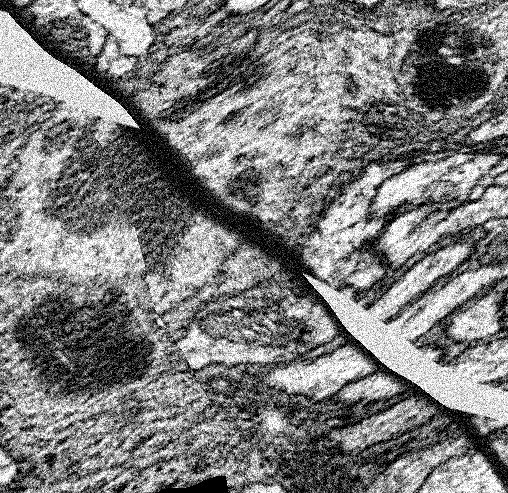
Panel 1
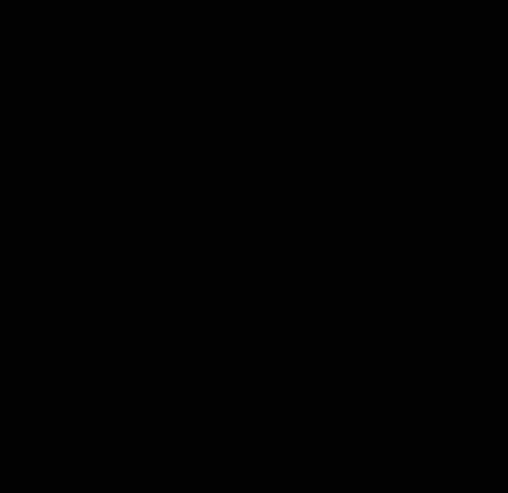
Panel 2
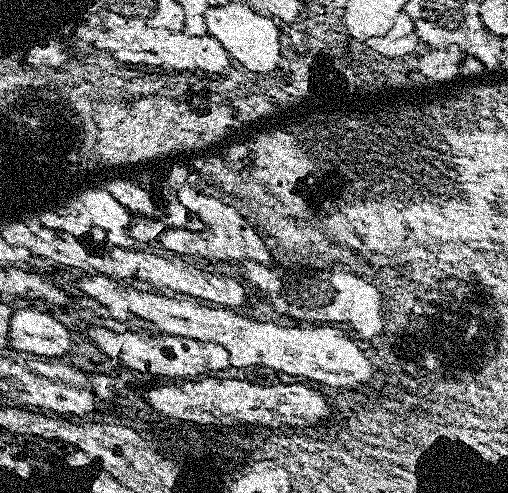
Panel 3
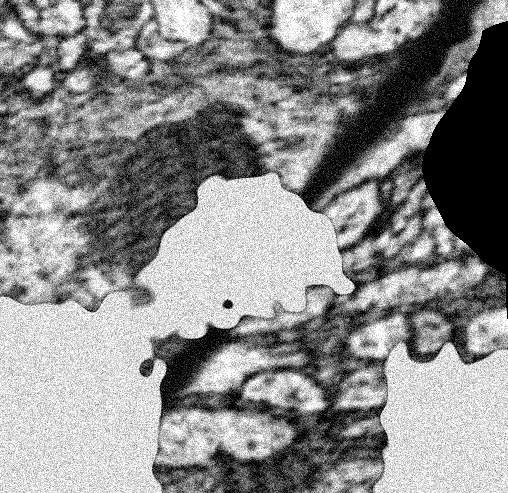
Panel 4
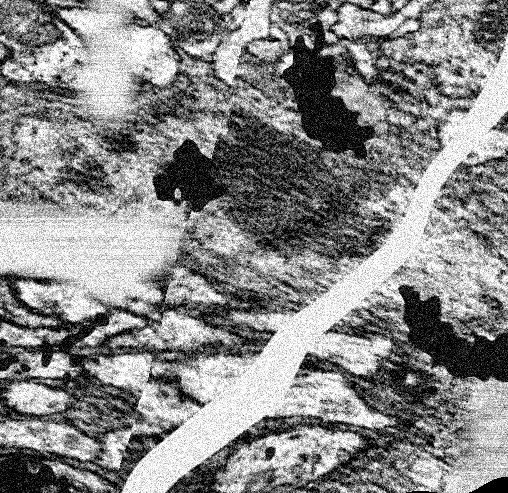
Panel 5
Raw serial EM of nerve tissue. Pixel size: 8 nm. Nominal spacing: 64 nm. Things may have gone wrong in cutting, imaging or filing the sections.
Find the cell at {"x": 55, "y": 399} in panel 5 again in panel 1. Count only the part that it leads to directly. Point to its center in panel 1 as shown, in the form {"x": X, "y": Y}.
{"x": 483, "y": 319}

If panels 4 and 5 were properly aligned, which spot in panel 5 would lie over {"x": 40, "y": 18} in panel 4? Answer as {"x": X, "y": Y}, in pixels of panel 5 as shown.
{"x": 382, "y": 19}

